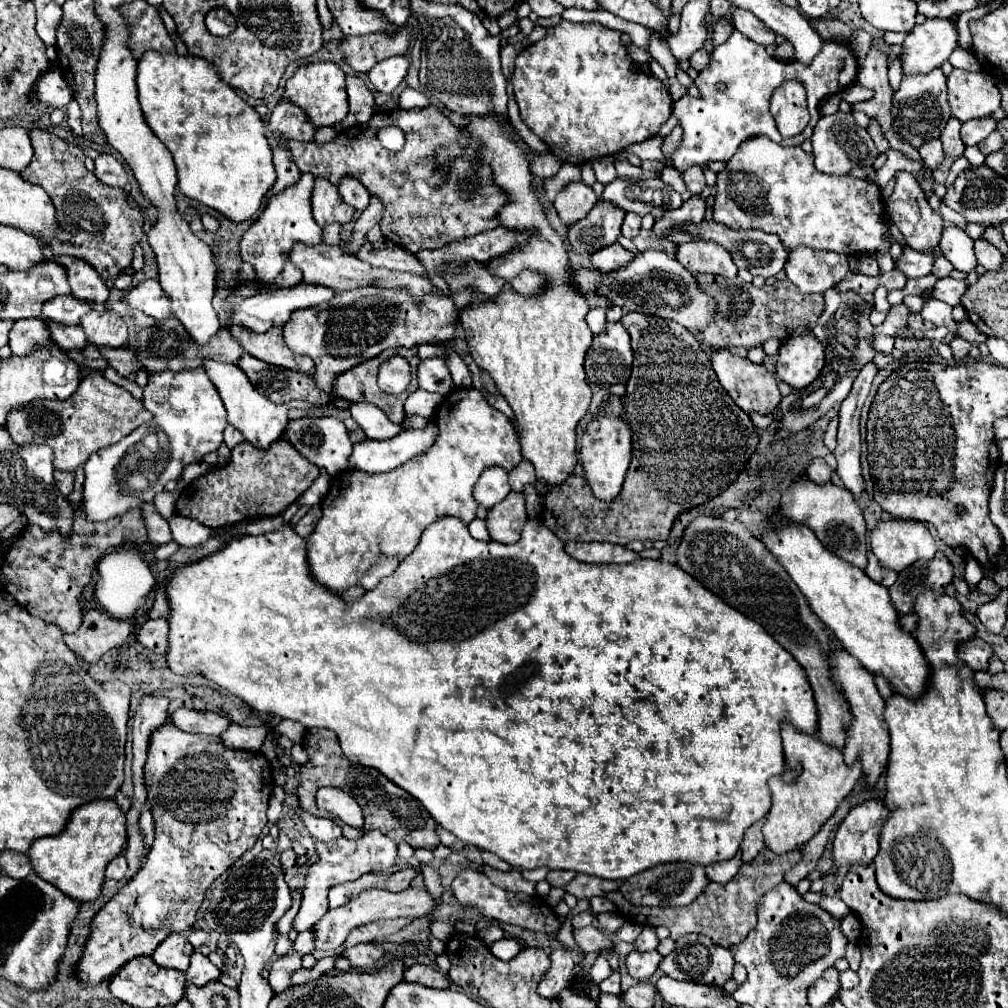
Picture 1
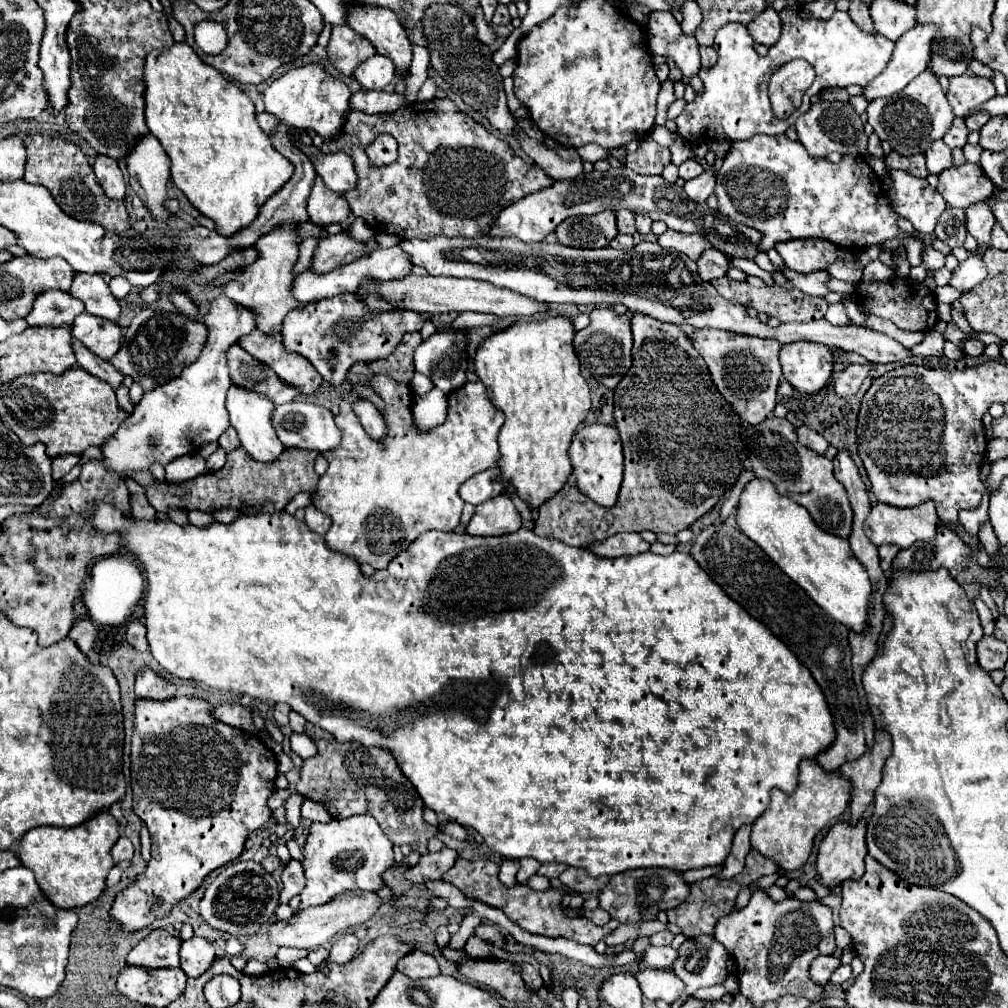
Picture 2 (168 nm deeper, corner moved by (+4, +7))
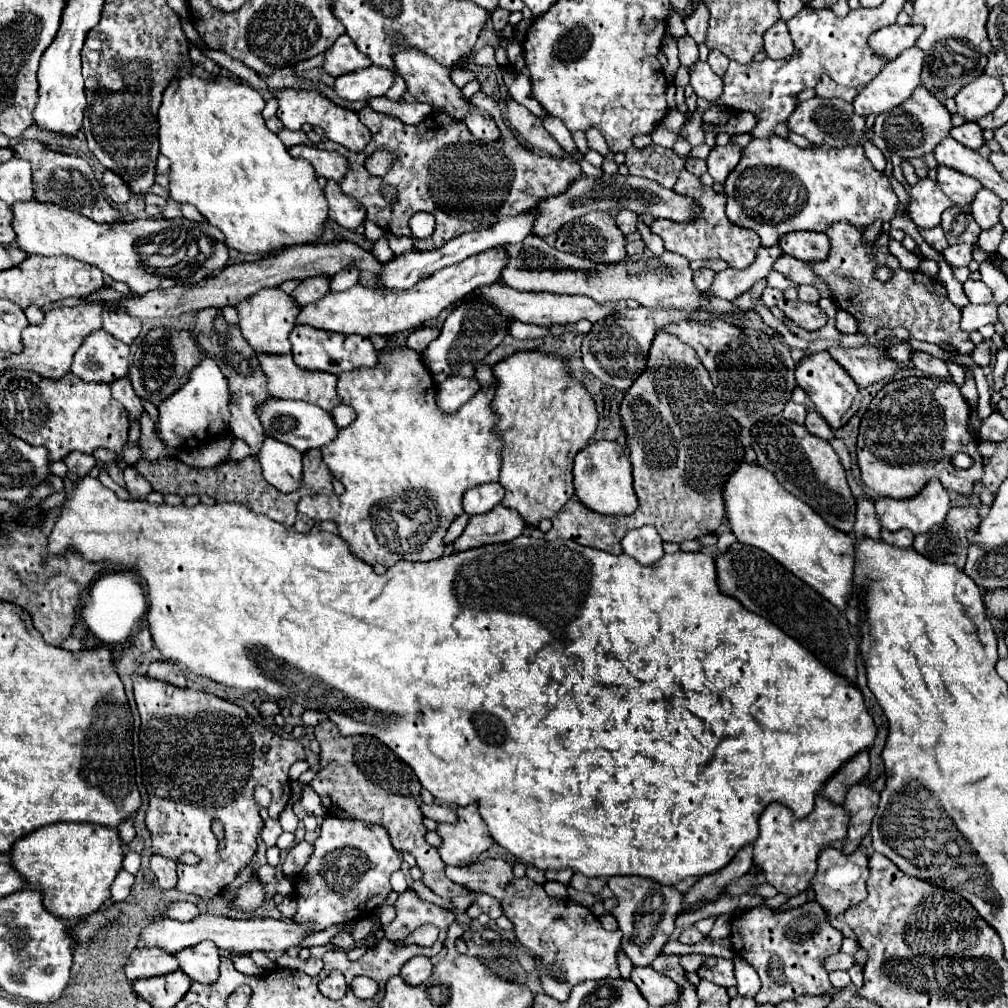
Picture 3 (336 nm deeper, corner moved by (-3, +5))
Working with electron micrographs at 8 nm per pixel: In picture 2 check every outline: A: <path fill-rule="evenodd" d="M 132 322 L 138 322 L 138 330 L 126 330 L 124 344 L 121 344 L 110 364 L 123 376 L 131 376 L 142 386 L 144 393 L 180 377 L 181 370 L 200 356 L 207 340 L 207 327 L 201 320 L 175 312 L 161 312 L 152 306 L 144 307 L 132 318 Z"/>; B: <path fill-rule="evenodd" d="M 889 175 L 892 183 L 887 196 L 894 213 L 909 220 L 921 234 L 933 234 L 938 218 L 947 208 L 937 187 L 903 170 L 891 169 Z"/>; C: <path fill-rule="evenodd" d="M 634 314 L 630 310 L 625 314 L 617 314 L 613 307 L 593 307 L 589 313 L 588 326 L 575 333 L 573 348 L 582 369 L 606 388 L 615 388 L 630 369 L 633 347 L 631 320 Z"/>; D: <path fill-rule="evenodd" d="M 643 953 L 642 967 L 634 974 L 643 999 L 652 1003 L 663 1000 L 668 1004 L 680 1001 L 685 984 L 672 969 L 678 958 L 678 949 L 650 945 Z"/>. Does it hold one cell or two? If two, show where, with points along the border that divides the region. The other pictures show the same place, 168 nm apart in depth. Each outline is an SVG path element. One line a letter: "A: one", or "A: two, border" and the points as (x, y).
A: one
B: one
C: one
D: two, border (642, 966), (657, 968), (671, 969)

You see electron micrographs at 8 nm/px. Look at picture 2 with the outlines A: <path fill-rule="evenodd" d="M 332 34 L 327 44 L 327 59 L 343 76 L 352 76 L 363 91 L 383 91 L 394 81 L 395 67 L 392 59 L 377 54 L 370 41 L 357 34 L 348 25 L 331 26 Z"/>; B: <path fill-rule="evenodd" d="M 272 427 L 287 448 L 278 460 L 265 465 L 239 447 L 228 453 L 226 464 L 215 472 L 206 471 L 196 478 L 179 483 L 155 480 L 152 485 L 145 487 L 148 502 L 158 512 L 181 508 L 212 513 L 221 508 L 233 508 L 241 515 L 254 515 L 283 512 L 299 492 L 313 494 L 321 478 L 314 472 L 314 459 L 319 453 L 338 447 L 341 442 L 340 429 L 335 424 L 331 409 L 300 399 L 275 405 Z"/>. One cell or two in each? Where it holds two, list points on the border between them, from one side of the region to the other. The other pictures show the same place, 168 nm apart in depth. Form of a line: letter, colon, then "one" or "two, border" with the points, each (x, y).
A: two, border (376, 53), (362, 61), (351, 74)
B: two, border (287, 448), (314, 449), (318, 453)

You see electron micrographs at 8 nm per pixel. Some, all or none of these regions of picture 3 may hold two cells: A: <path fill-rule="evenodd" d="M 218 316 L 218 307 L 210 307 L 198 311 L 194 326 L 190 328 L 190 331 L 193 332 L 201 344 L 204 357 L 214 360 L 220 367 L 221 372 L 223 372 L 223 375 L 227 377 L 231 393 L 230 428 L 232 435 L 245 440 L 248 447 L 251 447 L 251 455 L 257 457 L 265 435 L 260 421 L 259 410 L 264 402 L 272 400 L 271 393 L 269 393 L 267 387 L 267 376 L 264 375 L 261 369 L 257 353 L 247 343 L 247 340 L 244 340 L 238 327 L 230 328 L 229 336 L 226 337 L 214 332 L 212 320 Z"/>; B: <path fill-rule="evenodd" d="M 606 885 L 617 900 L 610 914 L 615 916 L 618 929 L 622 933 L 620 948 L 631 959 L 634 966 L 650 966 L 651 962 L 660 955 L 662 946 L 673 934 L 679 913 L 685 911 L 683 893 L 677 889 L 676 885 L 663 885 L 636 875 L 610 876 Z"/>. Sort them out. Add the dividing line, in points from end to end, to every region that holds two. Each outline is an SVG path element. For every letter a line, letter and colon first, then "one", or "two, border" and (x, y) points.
A: one
B: one

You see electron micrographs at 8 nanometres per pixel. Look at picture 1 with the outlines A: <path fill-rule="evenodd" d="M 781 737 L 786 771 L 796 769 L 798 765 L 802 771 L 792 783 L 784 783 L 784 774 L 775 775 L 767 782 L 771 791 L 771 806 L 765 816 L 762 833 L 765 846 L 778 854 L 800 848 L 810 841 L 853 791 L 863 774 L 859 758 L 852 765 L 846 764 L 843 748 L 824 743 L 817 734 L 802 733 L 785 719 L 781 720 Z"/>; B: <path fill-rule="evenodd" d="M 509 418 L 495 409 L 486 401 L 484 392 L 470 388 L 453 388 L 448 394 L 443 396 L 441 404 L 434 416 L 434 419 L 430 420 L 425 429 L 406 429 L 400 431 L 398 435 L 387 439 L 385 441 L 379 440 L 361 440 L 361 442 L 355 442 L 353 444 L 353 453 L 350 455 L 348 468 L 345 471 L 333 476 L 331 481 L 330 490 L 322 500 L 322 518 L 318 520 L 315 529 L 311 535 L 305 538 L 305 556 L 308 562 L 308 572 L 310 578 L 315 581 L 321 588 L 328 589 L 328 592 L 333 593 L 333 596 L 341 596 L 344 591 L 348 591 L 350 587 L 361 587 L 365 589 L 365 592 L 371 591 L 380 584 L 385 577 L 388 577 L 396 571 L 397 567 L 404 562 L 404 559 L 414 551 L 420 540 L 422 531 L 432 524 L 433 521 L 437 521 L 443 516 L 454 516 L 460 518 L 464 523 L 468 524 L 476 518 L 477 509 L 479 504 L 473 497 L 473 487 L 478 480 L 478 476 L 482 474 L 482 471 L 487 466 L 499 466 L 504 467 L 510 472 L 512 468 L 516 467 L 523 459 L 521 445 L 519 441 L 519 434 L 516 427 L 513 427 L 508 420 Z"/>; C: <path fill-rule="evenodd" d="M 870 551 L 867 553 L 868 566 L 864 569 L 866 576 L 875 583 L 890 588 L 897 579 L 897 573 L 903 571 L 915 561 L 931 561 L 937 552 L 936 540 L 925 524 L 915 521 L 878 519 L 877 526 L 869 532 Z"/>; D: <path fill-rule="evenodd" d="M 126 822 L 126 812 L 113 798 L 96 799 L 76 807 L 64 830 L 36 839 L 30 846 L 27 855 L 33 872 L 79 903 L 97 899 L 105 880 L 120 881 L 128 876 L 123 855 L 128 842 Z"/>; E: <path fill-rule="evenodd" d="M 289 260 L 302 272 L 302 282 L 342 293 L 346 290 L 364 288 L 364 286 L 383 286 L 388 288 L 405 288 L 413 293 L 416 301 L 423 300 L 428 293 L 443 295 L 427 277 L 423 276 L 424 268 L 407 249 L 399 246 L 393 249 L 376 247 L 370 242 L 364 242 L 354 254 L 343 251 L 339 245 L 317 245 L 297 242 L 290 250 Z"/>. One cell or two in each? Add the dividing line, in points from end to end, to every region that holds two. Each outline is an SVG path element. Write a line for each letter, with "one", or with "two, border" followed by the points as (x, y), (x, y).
A: one
B: two, border (434, 419), (436, 433), (430, 446), (391, 470), (367, 473), (348, 468)
C: two, border (871, 551), (881, 567), (892, 570), (896, 574)
D: two, border (122, 854), (118, 854), (105, 867), (105, 879)
E: two, border (352, 254), (373, 266), (385, 267), (394, 271), (414, 272), (422, 275)

